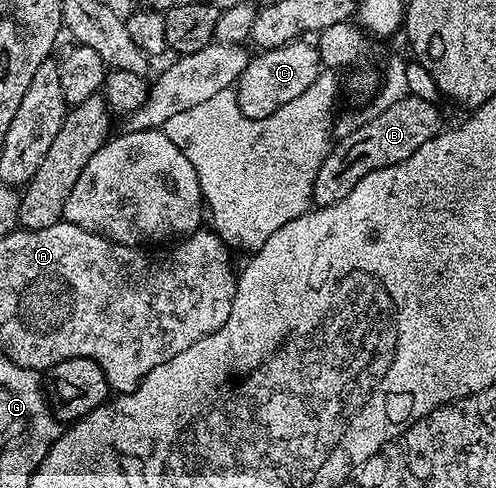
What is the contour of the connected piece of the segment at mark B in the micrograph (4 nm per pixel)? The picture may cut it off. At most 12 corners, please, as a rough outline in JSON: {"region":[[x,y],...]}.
{"region":[[416,94],[331,145],[313,205],[344,200],[358,181],[408,160],[441,133]]}

